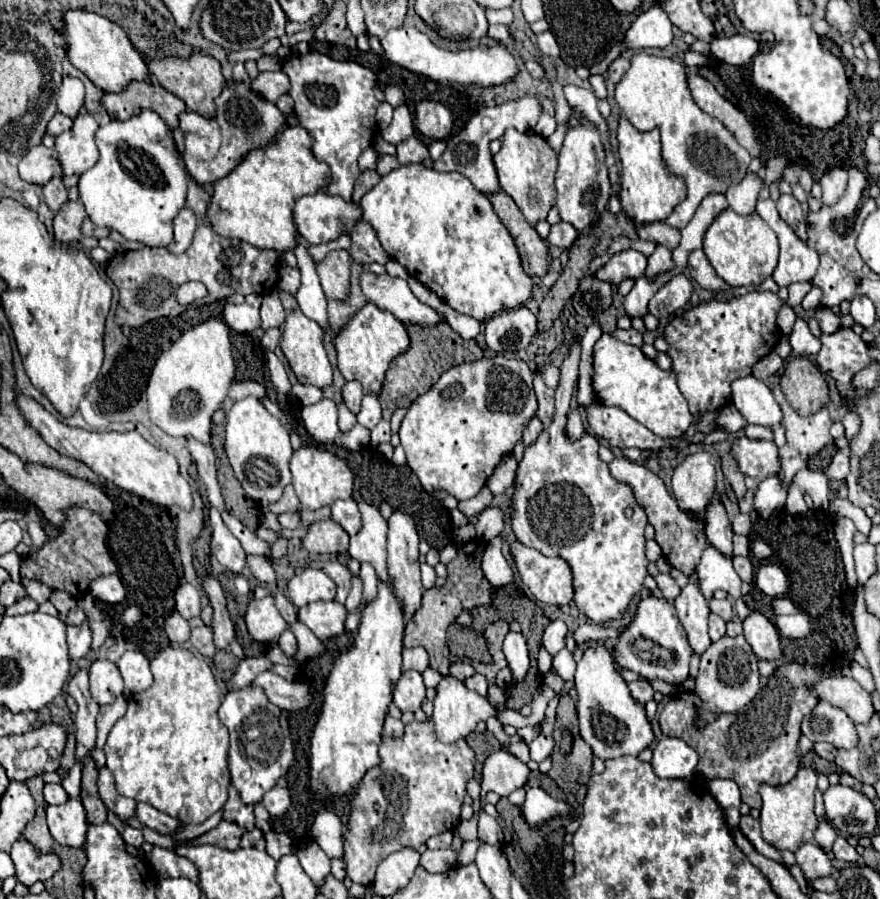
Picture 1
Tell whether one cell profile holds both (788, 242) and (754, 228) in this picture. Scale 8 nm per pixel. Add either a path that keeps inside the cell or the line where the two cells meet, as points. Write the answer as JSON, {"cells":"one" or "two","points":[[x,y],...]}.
{"cells":"two","points":[[754,213],[760,216],[760,219],[763,219],[764,223],[768,224],[768,227],[771,227],[779,243],[778,264],[772,276]]}

